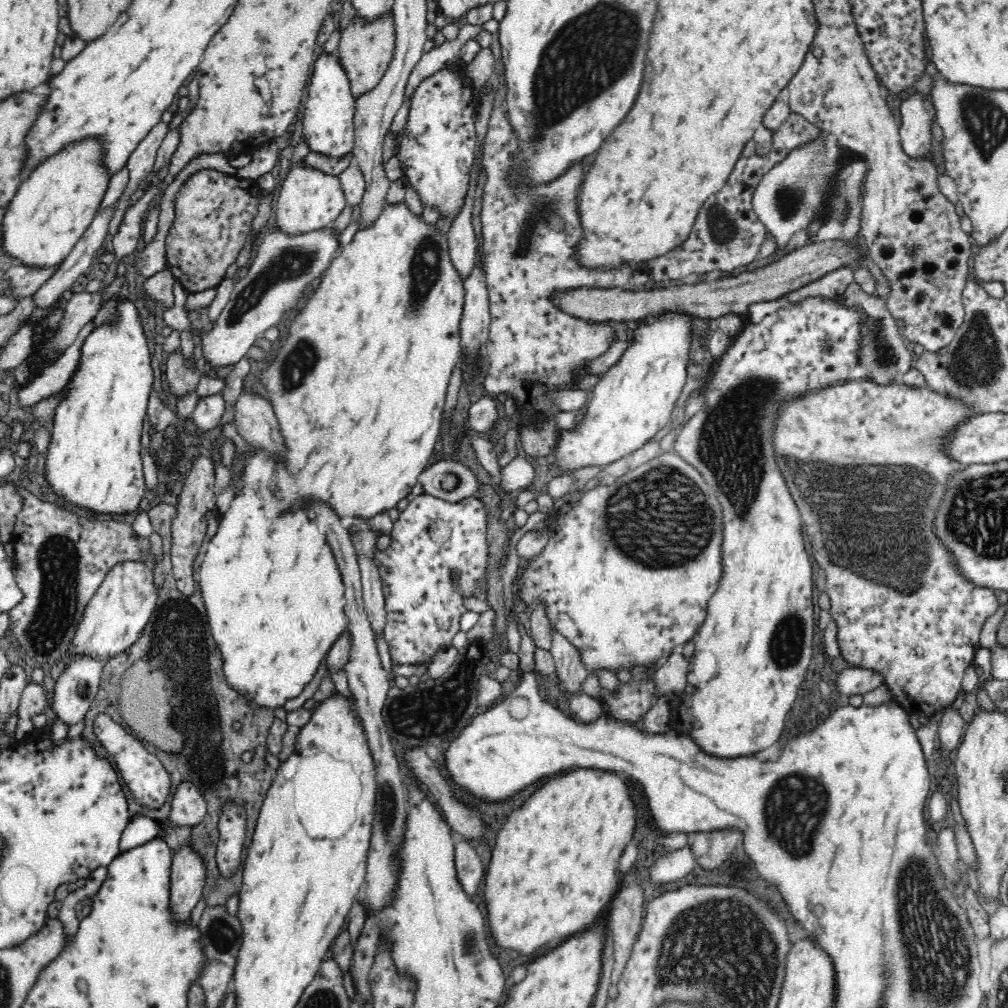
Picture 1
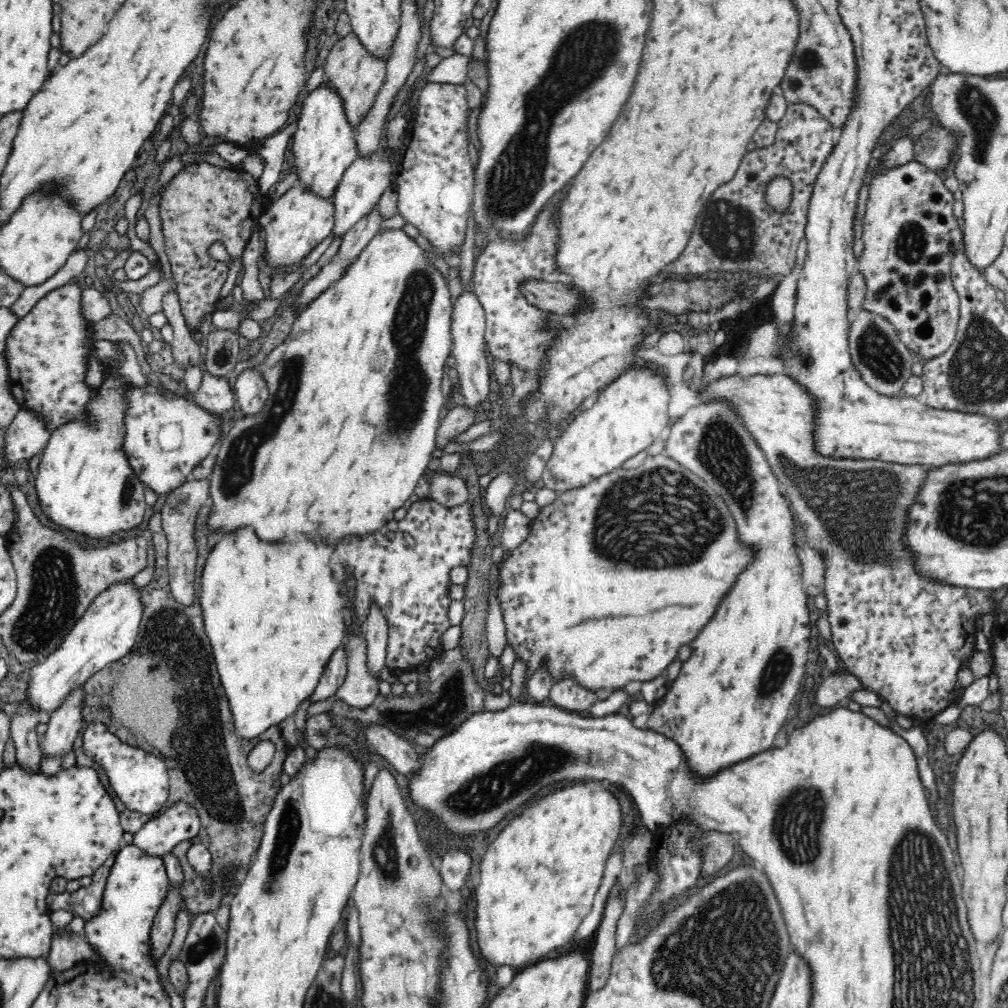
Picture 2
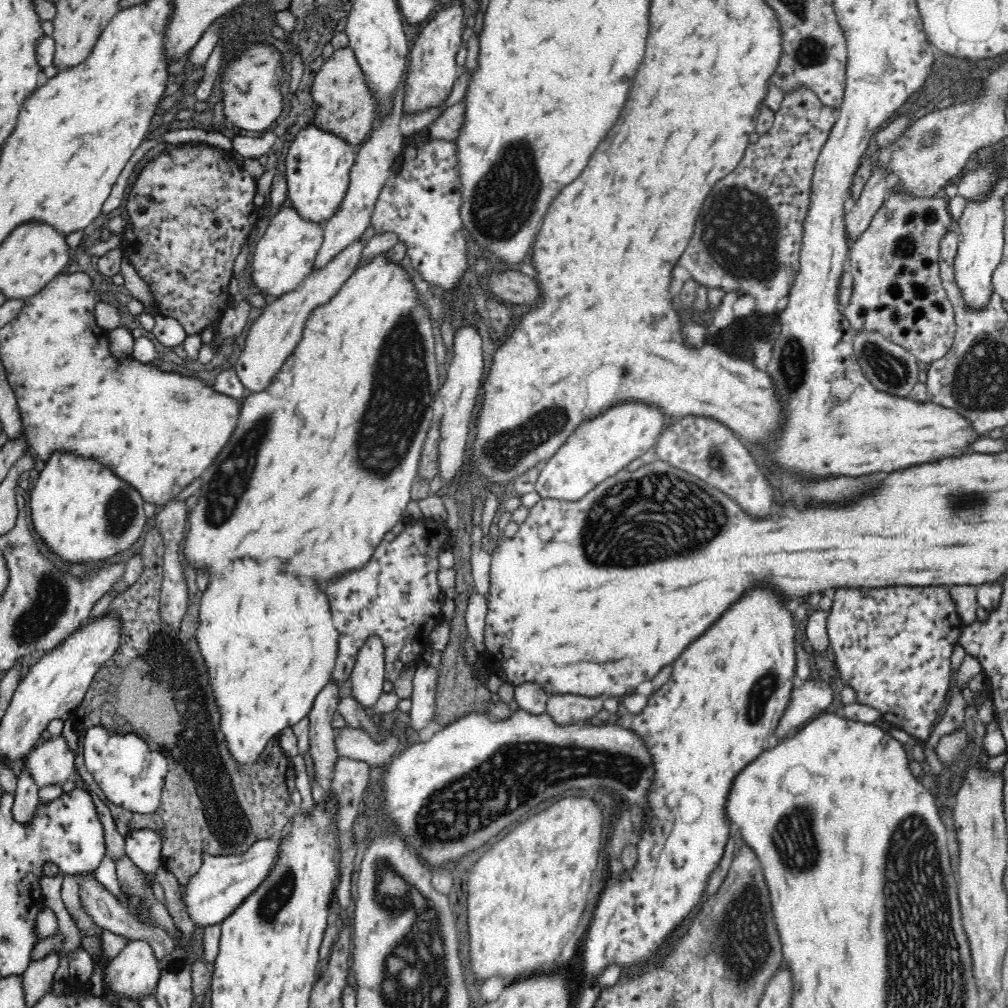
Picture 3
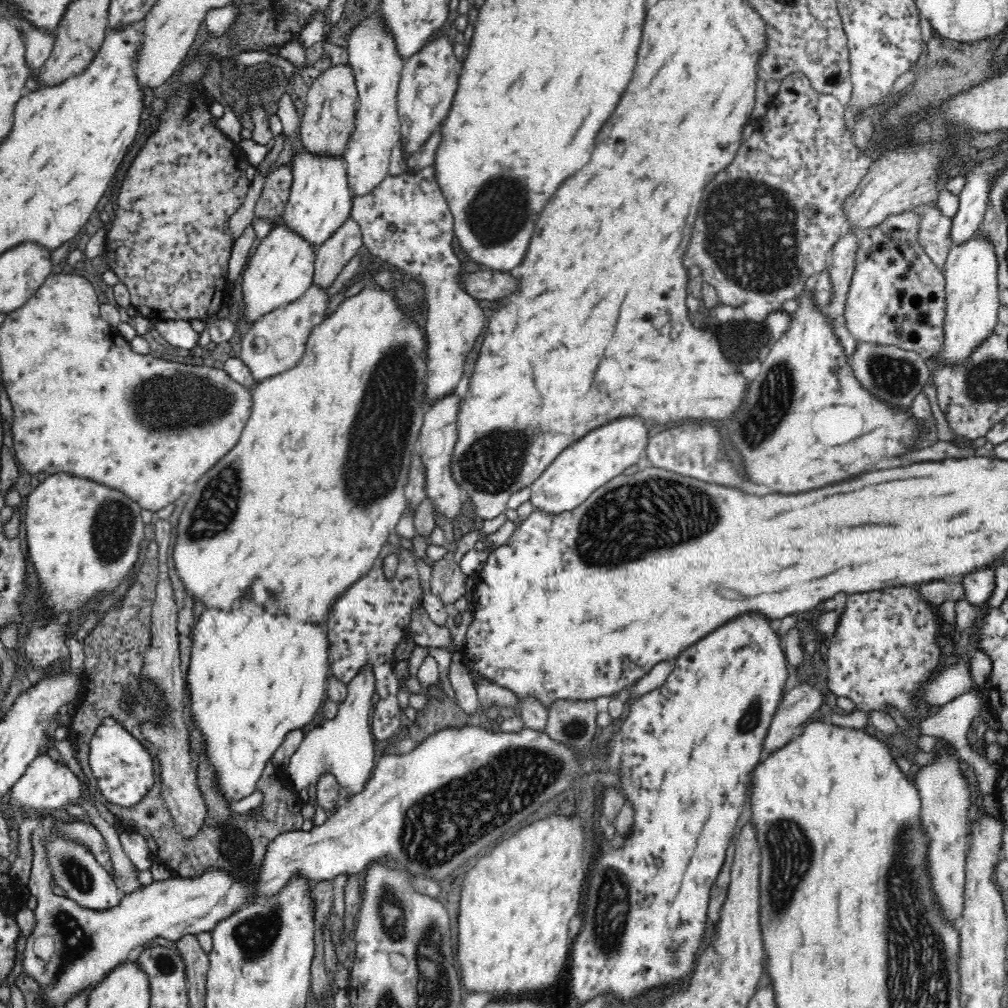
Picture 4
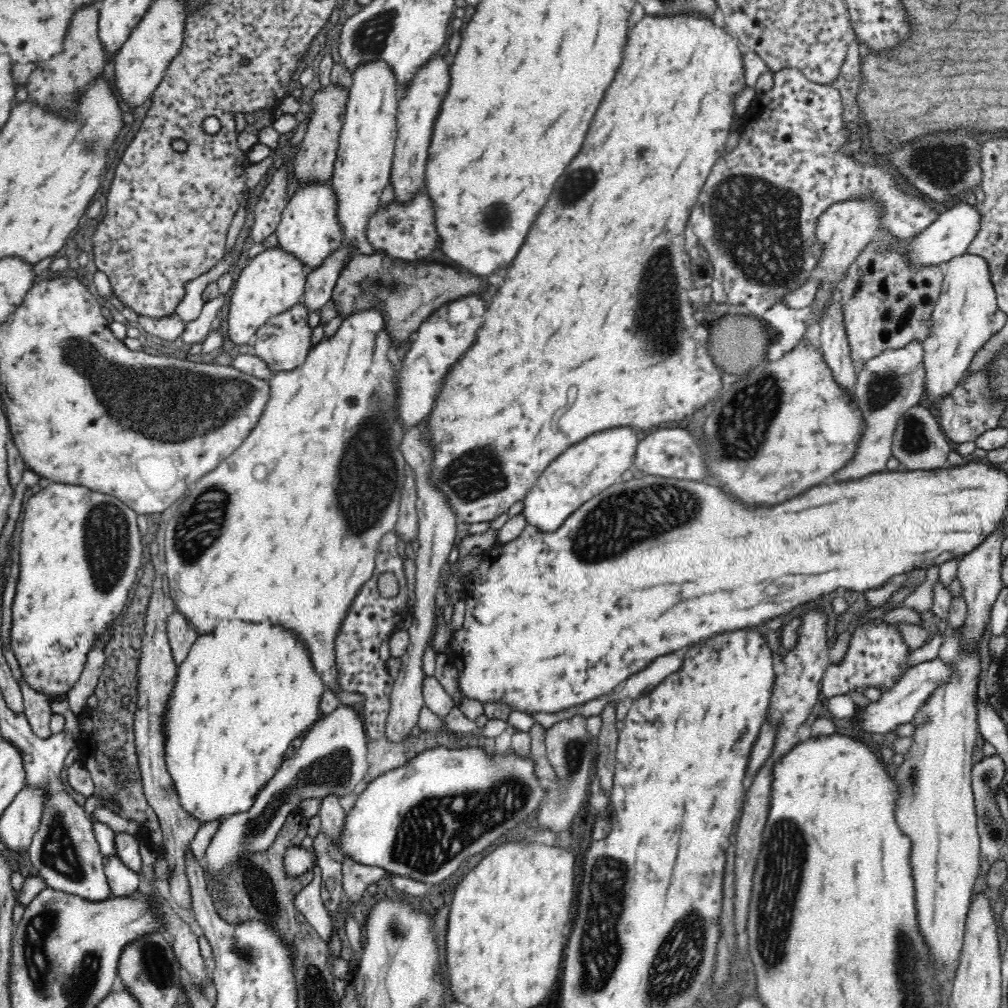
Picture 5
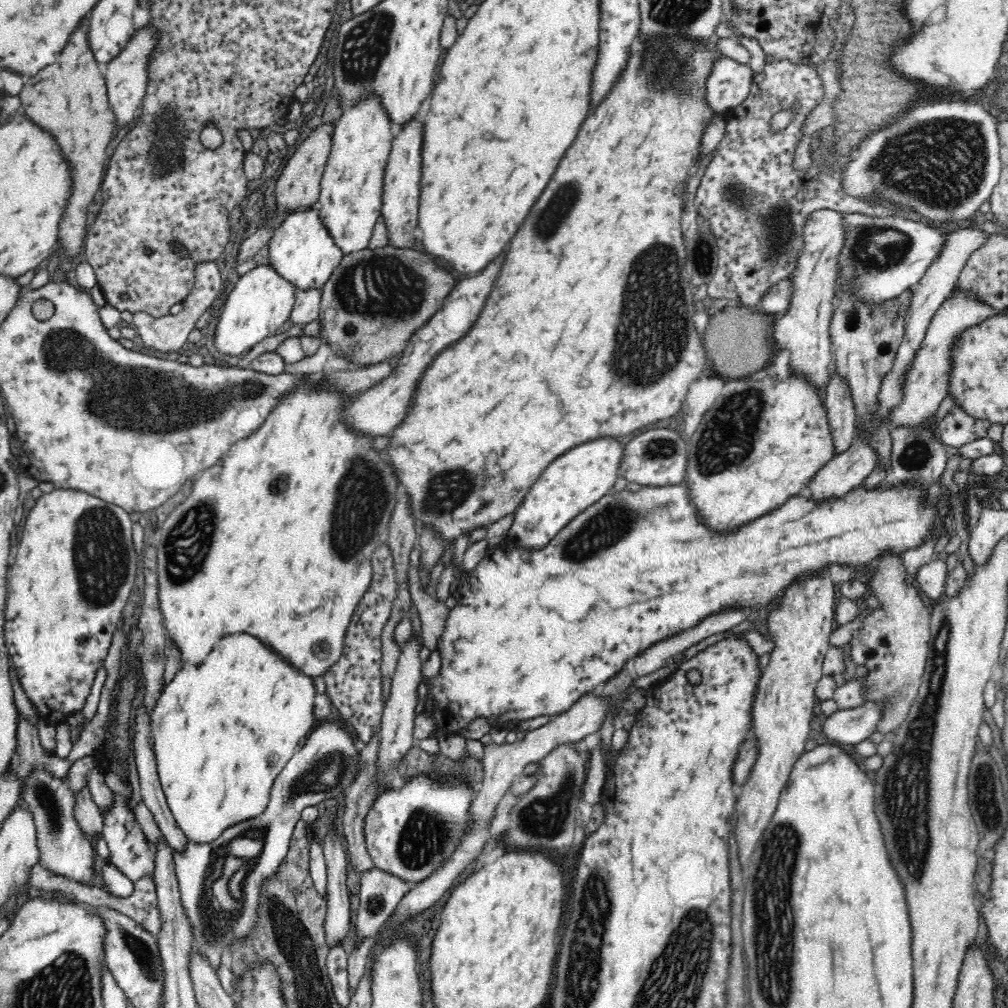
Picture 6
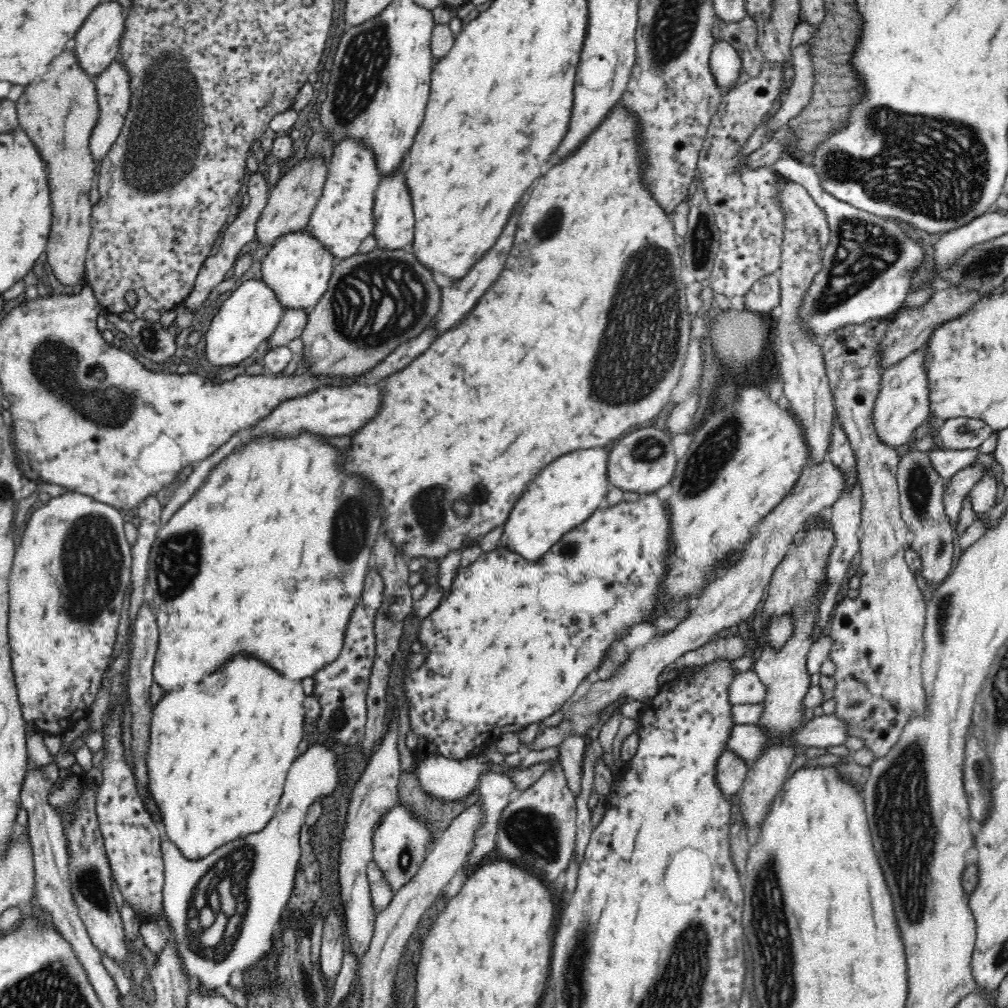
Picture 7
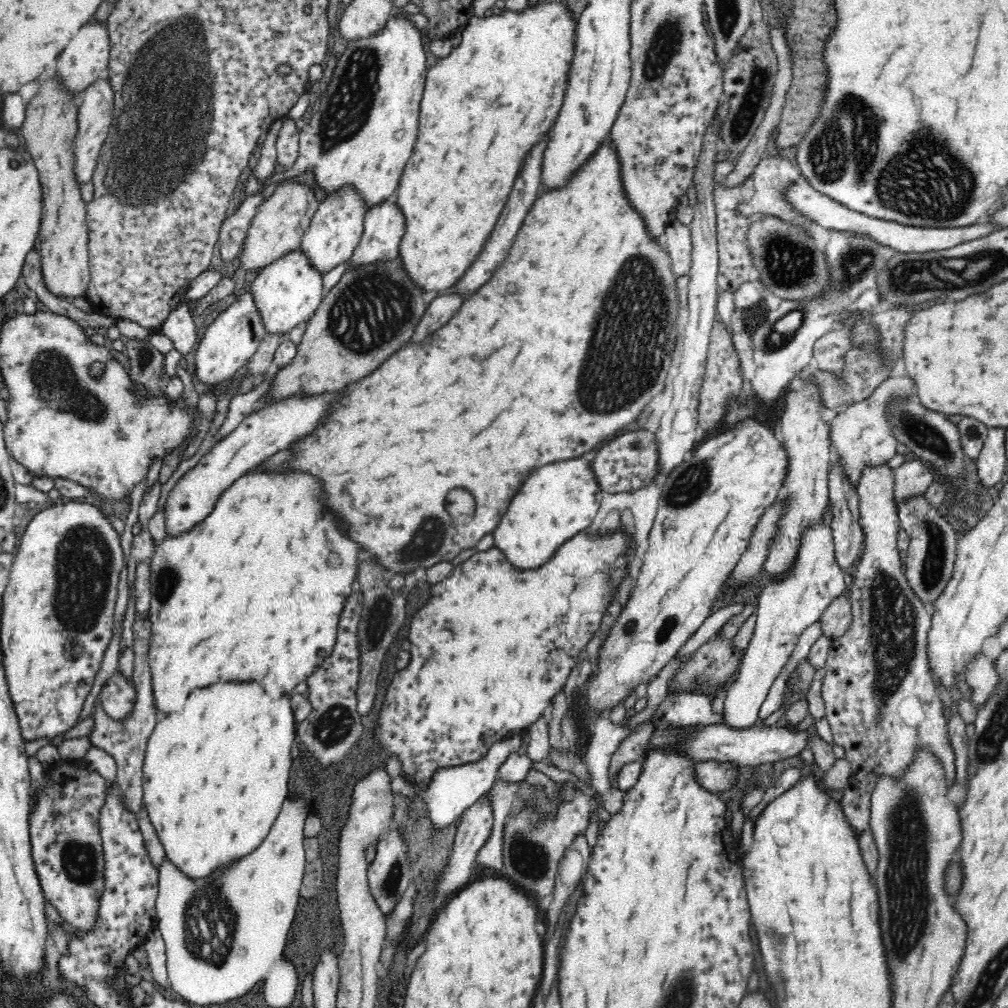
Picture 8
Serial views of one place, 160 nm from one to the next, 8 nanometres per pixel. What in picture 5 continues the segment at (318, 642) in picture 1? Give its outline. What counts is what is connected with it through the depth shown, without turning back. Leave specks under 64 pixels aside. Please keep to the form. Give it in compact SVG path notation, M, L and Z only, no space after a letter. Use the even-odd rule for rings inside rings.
M220 622L218 628L208 636L197 637L187 657L177 666L174 688L168 694L168 702L166 702L164 710L164 760L168 773L172 777L178 801L180 801L180 808L192 815L194 819L198 819L202 825L214 820L220 822L233 814L245 813L250 810L258 793L284 762L290 743L296 738L303 737L309 728L321 718L320 712L318 712L319 702L325 689L323 680L317 676L312 667L312 661L310 661L310 655L308 655L304 643L288 629L268 624L268 630L248 630L248 624Z

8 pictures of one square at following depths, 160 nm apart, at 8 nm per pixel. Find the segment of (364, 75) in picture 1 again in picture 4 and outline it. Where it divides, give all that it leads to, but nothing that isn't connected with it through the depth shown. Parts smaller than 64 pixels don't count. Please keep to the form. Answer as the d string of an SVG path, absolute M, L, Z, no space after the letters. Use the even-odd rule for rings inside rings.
M336 65L319 75L307 90L306 110L298 129L306 151L314 155L324 155L324 157L342 156L348 144L348 138L354 130L357 102L358 93L349 65Z

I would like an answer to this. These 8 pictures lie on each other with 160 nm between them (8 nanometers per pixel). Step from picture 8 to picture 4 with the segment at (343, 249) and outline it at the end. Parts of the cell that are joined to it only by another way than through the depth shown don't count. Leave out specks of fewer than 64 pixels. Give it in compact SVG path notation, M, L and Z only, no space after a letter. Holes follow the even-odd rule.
M373 13L364 19L350 35L349 66L358 93L354 130L342 154L346 165L348 187L353 197L361 197L377 187L388 176L392 149L401 142L397 114L397 90L405 60L398 55L394 38L381 16Z

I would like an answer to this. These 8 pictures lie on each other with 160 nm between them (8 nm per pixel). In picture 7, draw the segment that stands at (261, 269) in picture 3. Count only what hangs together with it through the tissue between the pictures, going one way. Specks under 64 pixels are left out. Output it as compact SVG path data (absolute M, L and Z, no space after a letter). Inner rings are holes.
M260 280L240 281L229 298L223 301L205 333L205 356L215 367L231 368L251 358L266 341L283 315L274 291Z

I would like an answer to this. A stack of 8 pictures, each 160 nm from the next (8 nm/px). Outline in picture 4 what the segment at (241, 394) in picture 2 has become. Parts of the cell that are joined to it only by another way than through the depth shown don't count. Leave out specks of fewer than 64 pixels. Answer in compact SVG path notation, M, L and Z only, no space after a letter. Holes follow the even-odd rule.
M312 285L311 287L308 287L308 290L306 290L298 300L265 314L260 320L257 320L250 329L248 329L244 339L241 341L240 358L251 370L252 376L257 383L264 380L264 378L279 375L281 372L298 366L300 359L303 357L311 330L322 322L324 310L326 310L326 305L328 303L328 294L326 291Z

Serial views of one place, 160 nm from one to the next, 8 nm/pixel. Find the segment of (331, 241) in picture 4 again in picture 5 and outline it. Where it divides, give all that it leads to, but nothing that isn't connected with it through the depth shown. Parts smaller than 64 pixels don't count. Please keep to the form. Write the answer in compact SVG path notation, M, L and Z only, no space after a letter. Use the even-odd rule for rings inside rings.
M342 244L340 250L336 250L330 258L326 258L322 266L307 273L304 294L301 299L306 311L320 311L320 308L331 300L338 274L350 258L350 248L348 245Z

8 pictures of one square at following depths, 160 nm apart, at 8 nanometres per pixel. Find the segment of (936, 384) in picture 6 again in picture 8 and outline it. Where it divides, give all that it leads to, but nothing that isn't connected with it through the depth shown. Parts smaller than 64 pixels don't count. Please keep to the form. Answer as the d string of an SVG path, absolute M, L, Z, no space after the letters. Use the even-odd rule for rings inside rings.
M888 377L872 394L864 400L852 403L844 411L838 413L831 422L829 439L830 447L836 450L839 464L855 490L862 480L864 470L878 468L888 463L896 454L898 441L892 435L890 423L886 419L886 404L890 396L898 394L915 394L915 384L910 377Z

